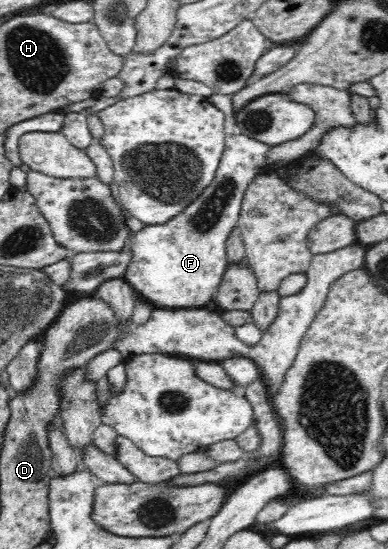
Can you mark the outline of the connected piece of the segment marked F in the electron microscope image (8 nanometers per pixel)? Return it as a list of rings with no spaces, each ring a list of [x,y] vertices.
[[[213,94],[208,99],[224,114],[226,122],[227,148],[221,156],[215,181],[171,221],[146,225],[129,243],[131,263],[123,279],[133,286],[136,295],[155,308],[205,308],[213,301],[230,263],[226,254],[227,239],[231,229],[238,225],[245,189],[255,177],[272,171],[266,158],[274,147],[240,131],[232,94]]]

